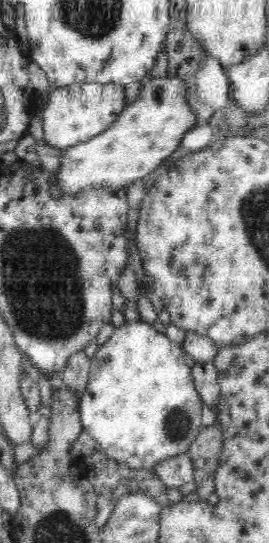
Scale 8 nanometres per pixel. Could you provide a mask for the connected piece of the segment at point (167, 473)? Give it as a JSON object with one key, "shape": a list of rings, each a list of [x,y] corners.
{"shape":[[[187,453],[177,457],[166,458],[153,466],[153,473],[165,483],[167,488],[179,488],[187,482],[193,481],[193,463]]]}

